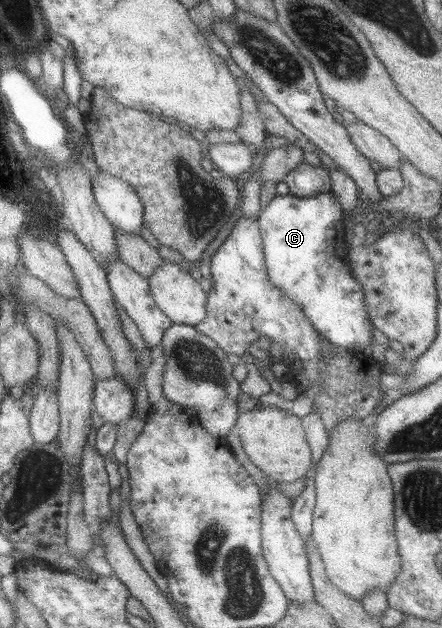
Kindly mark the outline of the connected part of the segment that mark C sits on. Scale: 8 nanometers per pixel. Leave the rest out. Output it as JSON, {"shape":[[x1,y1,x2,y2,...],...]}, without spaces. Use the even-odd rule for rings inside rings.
{"shape":[[332,192,306,198,291,193,276,195,261,210,257,222,263,238,267,271,272,282,299,304,315,330,331,344,344,349,362,351,369,342,372,343,371,330,374,326,367,315,363,290,353,277,349,265,349,253,345,243,345,213,340,199]]}

